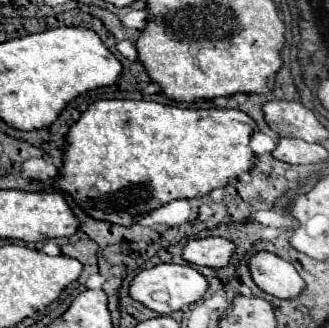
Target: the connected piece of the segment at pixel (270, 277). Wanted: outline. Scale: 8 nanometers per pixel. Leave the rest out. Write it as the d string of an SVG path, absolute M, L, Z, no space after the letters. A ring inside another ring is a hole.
M271 252L255 254L249 262L249 268L251 268L251 276L253 276L255 284L265 294L271 294L275 298L293 300L305 288L305 282L297 274L293 264Z

